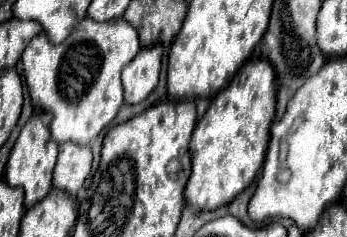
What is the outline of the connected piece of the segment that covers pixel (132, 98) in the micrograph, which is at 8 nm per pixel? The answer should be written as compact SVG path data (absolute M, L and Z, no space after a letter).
M160 46L142 48L136 58L122 70L124 104L138 104L156 88L160 74L160 58Z

